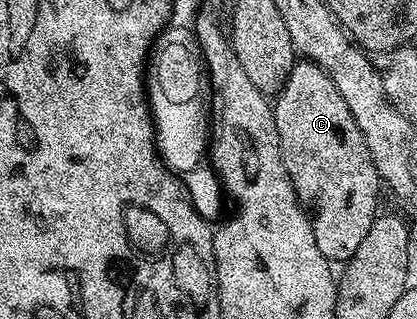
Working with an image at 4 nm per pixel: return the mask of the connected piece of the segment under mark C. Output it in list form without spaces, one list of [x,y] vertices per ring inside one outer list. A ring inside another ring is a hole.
[[[309,60],[295,61],[288,80],[278,91],[272,102],[276,130],[282,130],[284,157],[286,166],[290,166],[292,180],[298,182],[300,202],[308,211],[312,232],[316,236],[316,248],[331,263],[345,263],[353,256],[368,228],[372,227],[374,219],[380,210],[376,200],[376,174],[372,152],[368,152],[368,144],[336,84],[326,74],[322,67]]]

